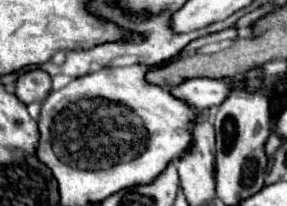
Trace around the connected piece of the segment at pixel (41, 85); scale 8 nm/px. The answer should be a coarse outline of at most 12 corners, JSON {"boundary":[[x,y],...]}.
{"boundary":[[30,70],[16,82],[16,96],[24,102],[44,102],[52,78]]}

